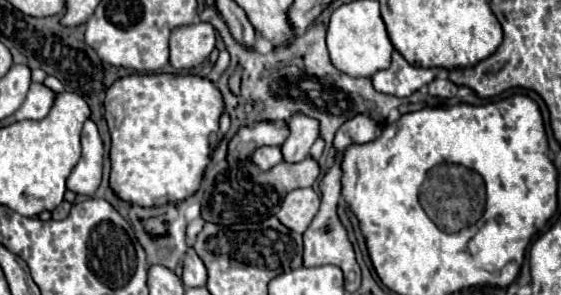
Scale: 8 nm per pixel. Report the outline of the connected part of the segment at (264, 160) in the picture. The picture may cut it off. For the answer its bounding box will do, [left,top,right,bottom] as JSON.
[251,147,283,171]

